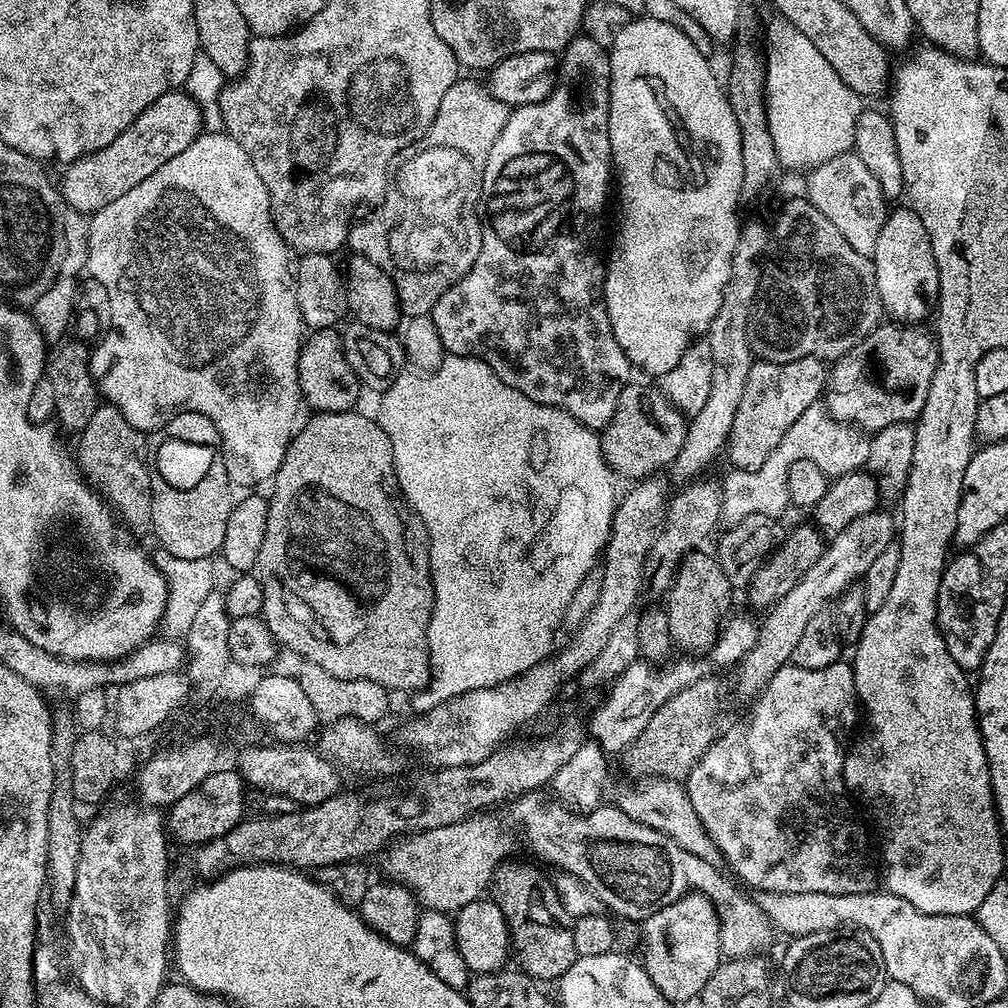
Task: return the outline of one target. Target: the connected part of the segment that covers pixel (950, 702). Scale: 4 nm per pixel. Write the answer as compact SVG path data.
M972 381L972 404L944 404L944 408L928 408L926 402L920 411L920 416L915 421L914 455L911 459L911 470L907 478L907 486L900 496L902 502L902 528L898 530L898 543L900 545L900 557L898 558L898 575L894 577L894 586L890 589L890 598L882 602L877 612L867 617L864 633L860 635L856 648L856 660L854 659L854 671L856 674L856 694L862 705L862 712L868 715L872 723L872 729L844 754L844 786L849 793L861 796L868 804L876 808L889 808L892 817L888 820L888 837L884 840L884 864L888 869L883 869L882 880L886 883L887 891L892 892L898 898L906 898L906 902L928 915L964 915L975 913L976 908L986 898L991 888L1001 879L1000 871L1004 868L1004 848L1000 845L1001 825L998 823L998 813L994 807L992 795L992 782L988 778L988 759L984 753L984 743L980 737L980 726L976 715L976 702L973 689L968 688L968 680L965 669L950 658L950 650L946 650L946 642L942 638L940 628L936 625L936 599L938 598L938 586L949 559L948 546L953 543L956 533L958 502L964 487L964 476L969 459L974 455L976 439L974 434L979 396L975 389L975 381Z

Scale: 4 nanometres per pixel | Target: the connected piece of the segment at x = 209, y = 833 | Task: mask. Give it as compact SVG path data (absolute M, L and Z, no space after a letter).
M235 770L213 771L196 788L189 790L188 794L167 809L167 835L173 841L176 839L180 844L192 844L191 846L208 844L211 840L225 836L235 824L245 819L244 792L246 793L246 785L239 772Z

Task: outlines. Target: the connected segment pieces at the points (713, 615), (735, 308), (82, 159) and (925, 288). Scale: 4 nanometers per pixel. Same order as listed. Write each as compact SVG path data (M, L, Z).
M697 550L688 553L680 562L680 567L676 569L676 576L672 580L672 587L666 593L666 611L669 618L669 634L672 636L672 643L677 649L681 648L681 653L696 654L701 650L707 649L711 645L714 637L717 635L718 629L721 627L722 621L729 615L728 607L732 604L732 588L733 581L728 579L720 561L715 555L704 553L704 550Z
M746 222L739 231L734 257L731 258L730 274L723 290L723 300L704 335L704 343L710 346L713 362L710 395L706 398L702 410L691 415L683 446L670 465L670 473L672 472L680 484L697 479L718 452L721 453L727 447L730 426L733 425L734 415L737 414L745 390L746 376L754 363L748 345L748 333L762 283L762 268L758 258L760 256L761 259L769 242L767 227L764 228L758 222Z
M173 90L162 94L162 98L146 106L146 110L142 110L142 114L138 114L138 118L110 142L110 146L102 146L97 152L82 155L67 165L60 180L59 195L71 211L73 208L76 212L98 213L110 206L114 198L122 198L122 194L134 190L138 182L146 182L158 166L182 154L201 132L200 108L187 91Z
M904 206L897 212L889 211L878 235L877 245L870 257L870 271L876 281L876 297L880 300L880 307L888 312L893 321L909 326L919 325L920 320L929 319L928 296L937 291L938 269L936 255L932 249L932 239L922 226L922 218L913 212L911 207Z

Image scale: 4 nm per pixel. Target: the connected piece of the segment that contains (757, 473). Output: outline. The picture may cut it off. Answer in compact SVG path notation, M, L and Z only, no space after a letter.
M817 402L810 405L806 410L806 414L802 414L802 418L798 418L798 422L794 422L794 426L790 426L790 430L786 430L782 442L778 442L778 446L770 454L770 458L766 458L766 463L763 466L758 466L758 470L732 468L725 474L724 480L719 481L720 514L723 523L728 526L737 524L742 522L742 518L750 518L750 514L755 512L764 512L767 516L780 518L780 515L786 510L789 511L790 508L786 478L790 478L790 466L794 466L794 462L799 460L814 462L814 466L818 466L818 470L822 470L830 478L848 475L851 472L859 472L868 462L868 455L870 454L868 441L869 437L861 429L851 424L841 424L833 420L828 415L823 403Z

